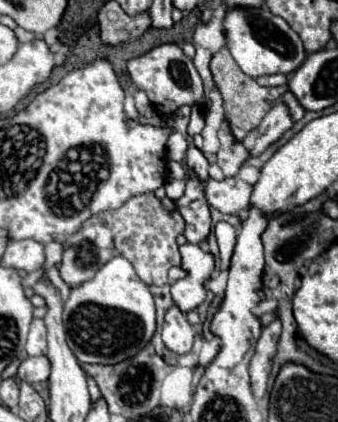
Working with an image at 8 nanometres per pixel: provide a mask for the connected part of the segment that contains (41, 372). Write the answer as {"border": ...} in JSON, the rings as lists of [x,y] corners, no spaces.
{"border":[[[36,356],[36,358],[26,358],[18,366],[18,378],[22,382],[34,384],[34,382],[46,382],[50,376],[50,362],[46,356]]]}

